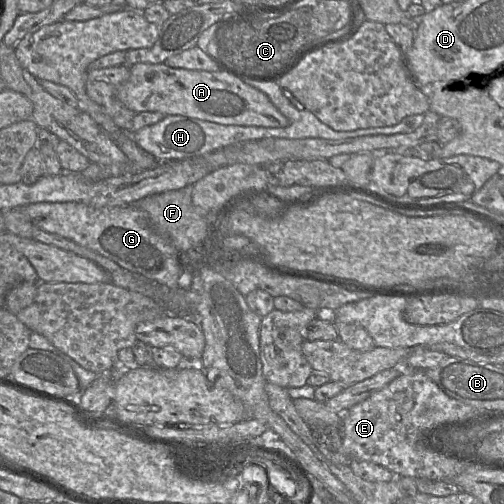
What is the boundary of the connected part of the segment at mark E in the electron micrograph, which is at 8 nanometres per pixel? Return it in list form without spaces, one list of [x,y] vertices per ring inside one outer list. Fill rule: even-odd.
[[[414,370],[409,374],[400,375],[399,377],[391,381],[384,388],[375,392],[366,400],[352,406],[351,408],[349,408],[347,411],[345,411],[340,415],[341,416],[341,446],[338,451],[333,453],[339,454],[341,463],[349,464],[349,462],[352,460],[370,461],[387,468],[394,474],[395,477],[412,477],[412,478],[419,478],[419,479],[429,479],[433,481],[450,481],[450,482],[453,482],[453,479],[467,467],[467,465],[455,459],[445,457],[441,454],[438,454],[436,452],[433,452],[431,450],[424,448],[421,443],[421,439],[426,431],[428,431],[430,428],[432,428],[434,425],[440,422],[464,420],[475,414],[486,411],[486,409],[476,408],[471,405],[460,402],[454,398],[449,397],[423,371],[424,370]]]

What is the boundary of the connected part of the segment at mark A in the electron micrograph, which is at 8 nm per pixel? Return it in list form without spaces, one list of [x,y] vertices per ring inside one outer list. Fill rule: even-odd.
[[[137,63],[129,68],[130,77],[117,91],[118,100],[135,113],[160,112],[164,115],[181,115],[222,125],[284,128],[289,120],[272,104],[267,95],[222,71],[207,72],[172,68],[165,63]]]

